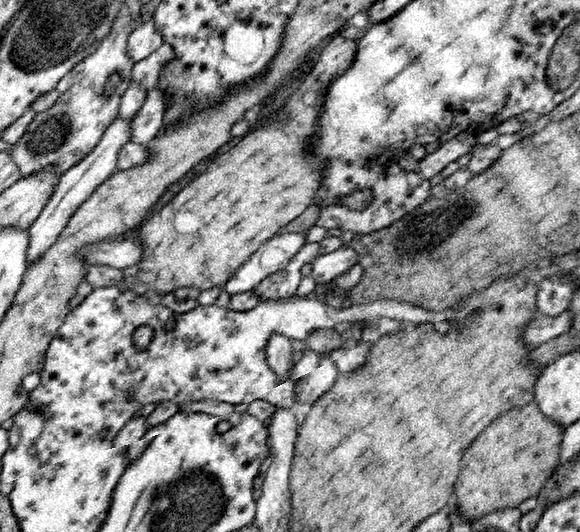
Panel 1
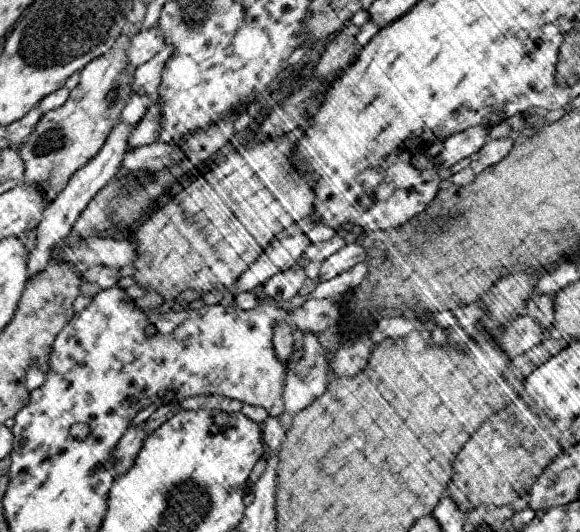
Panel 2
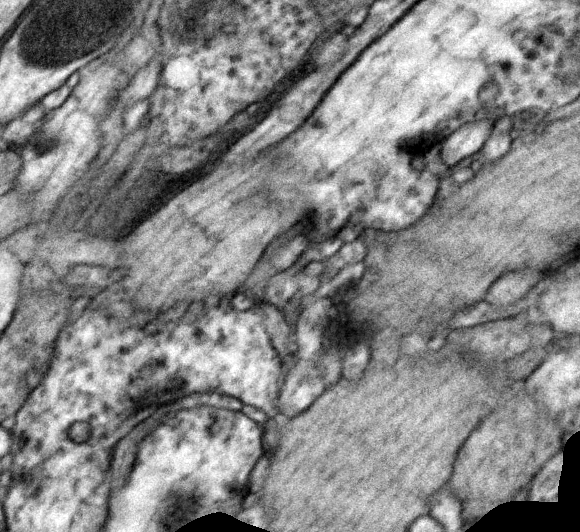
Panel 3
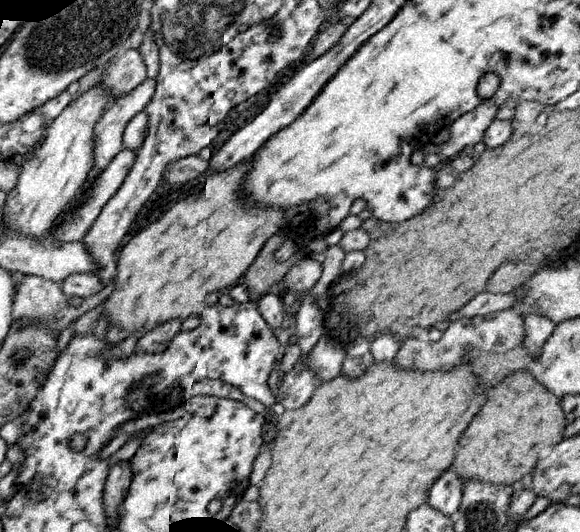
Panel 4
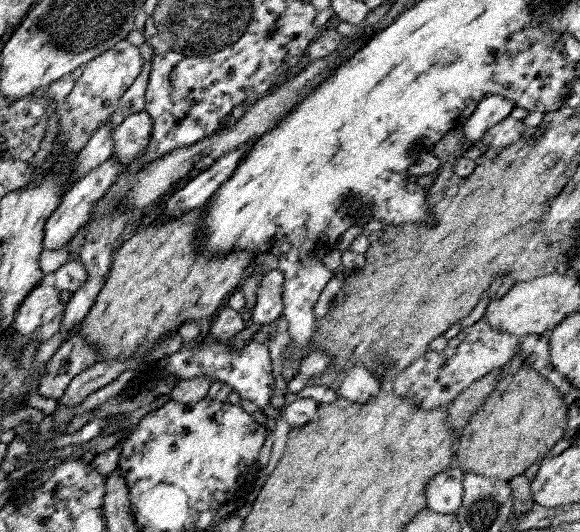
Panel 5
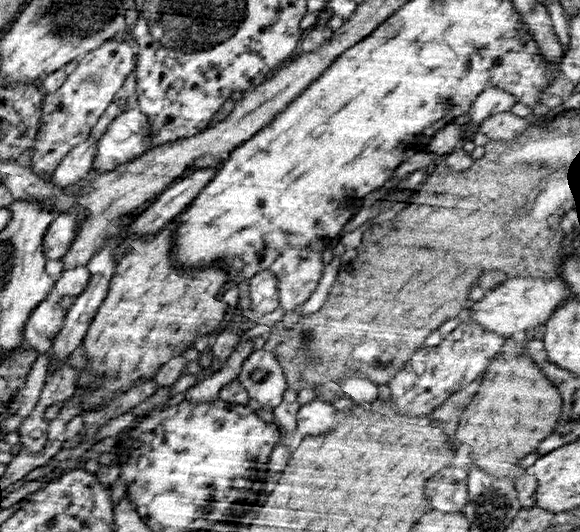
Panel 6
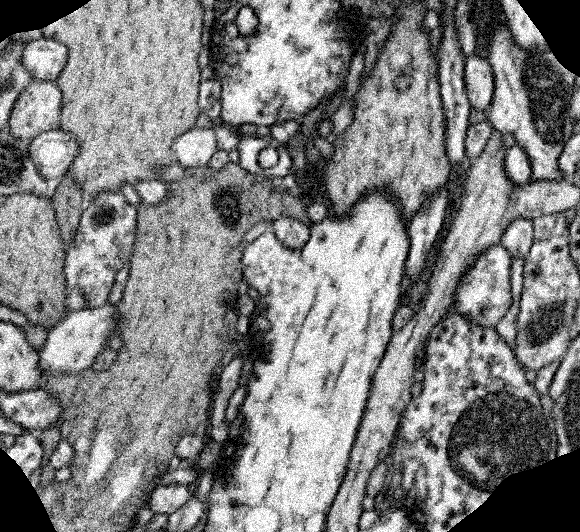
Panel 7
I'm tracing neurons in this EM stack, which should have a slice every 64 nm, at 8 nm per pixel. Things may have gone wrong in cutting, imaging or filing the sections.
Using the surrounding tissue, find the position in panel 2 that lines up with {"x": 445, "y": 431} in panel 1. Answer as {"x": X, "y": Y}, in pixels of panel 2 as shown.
{"x": 438, "y": 434}

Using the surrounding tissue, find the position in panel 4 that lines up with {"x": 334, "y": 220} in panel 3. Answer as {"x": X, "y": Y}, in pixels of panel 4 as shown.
{"x": 335, "y": 211}

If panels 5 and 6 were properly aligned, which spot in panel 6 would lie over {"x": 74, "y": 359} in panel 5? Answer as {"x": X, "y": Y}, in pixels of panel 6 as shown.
{"x": 81, "y": 363}

